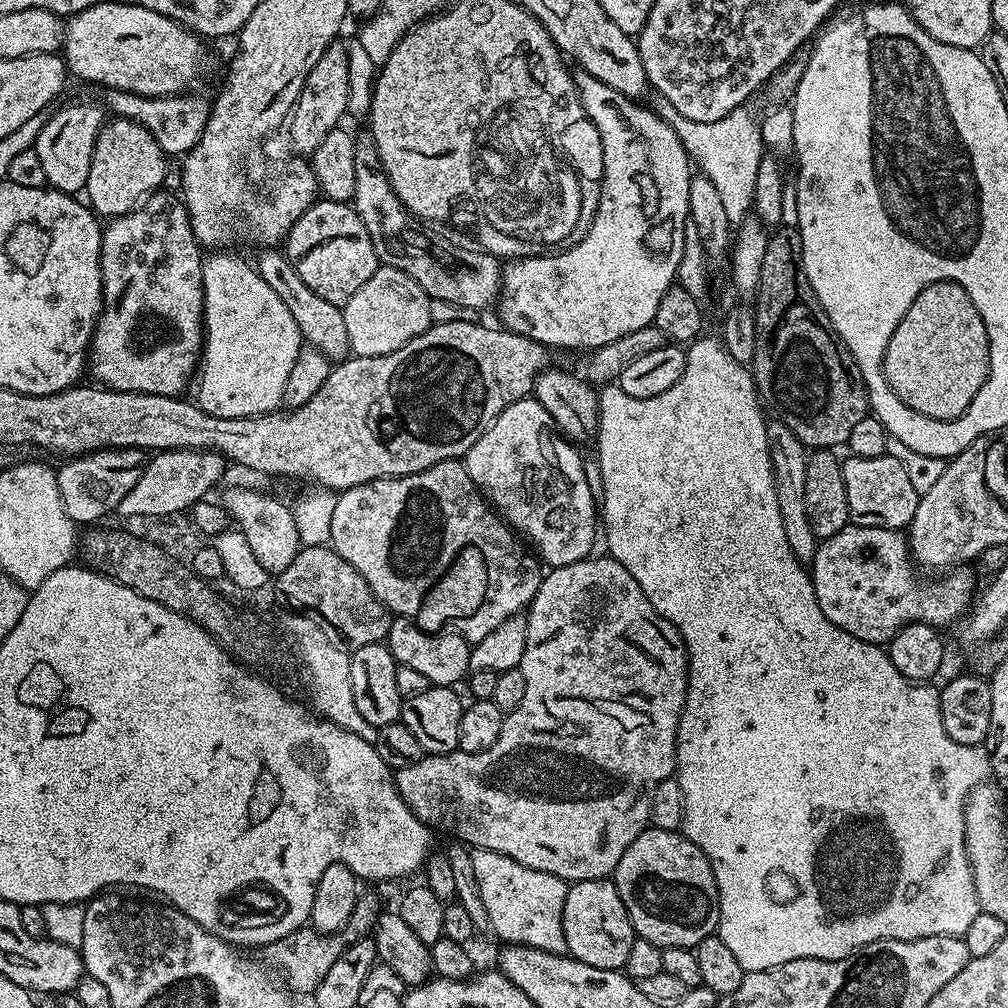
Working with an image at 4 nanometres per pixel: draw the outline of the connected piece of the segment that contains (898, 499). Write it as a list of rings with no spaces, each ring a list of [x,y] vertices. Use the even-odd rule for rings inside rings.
[[[887,454],[878,458],[849,455],[847,459],[842,463],[842,482],[846,482],[849,521],[858,528],[907,529],[921,497],[914,490],[902,462]]]

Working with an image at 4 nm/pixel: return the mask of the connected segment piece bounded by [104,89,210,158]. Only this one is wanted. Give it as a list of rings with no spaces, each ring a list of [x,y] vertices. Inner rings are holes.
[[[107,89],[104,95],[106,95],[104,104],[109,113],[146,126],[146,130],[150,130],[150,134],[154,134],[154,142],[158,142],[158,146],[168,158],[173,158],[172,156],[180,158],[188,153],[200,141],[200,135],[204,133],[204,127],[208,121],[209,101],[207,99],[199,100],[198,97],[192,96],[193,94],[139,96],[133,92]]]

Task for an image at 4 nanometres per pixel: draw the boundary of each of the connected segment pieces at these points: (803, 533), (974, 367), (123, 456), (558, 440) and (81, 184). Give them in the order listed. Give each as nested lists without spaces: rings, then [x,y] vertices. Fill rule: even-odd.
[[[783,419],[772,420],[768,426],[768,441],[772,455],[774,482],[778,490],[778,511],[782,513],[782,527],[786,530],[786,542],[800,565],[811,565],[818,538],[810,530],[810,518],[806,518],[806,466],[809,453],[804,443],[796,437],[794,430]]]
[[[943,280],[931,283],[918,294],[887,343],[883,372],[898,398],[916,413],[935,420],[955,420],[964,414],[989,374],[989,335],[978,308],[964,287]]]
[[[109,448],[69,459],[64,465],[59,465],[56,474],[58,494],[62,494],[62,506],[73,524],[92,526],[95,520],[102,519],[107,512],[115,513],[122,498],[134,490],[134,482],[138,482],[145,463],[146,456],[141,449]]]
[[[525,398],[518,402],[514,402],[510,406],[506,406],[506,410],[502,410],[502,414],[498,414],[498,418],[487,430],[485,430],[482,434],[482,438],[478,438],[478,442],[474,442],[474,446],[470,446],[468,455],[463,457],[462,460],[464,467],[467,468],[470,474],[470,478],[476,483],[476,487],[480,489],[484,499],[490,502],[491,507],[495,509],[495,511],[499,513],[499,515],[503,517],[503,519],[507,521],[507,523],[511,525],[529,545],[536,544],[536,548],[534,547],[535,555],[539,557],[545,565],[551,566],[552,568],[566,566],[567,564],[578,562],[579,560],[588,559],[594,552],[592,543],[598,540],[598,505],[594,498],[591,497],[590,489],[583,473],[584,460],[582,456],[579,456],[571,447],[575,448],[563,435],[561,435],[556,427],[556,423],[553,422],[550,418],[550,414],[544,407],[534,398]]]
[[[68,104],[65,108],[60,108],[51,113],[45,128],[36,140],[35,149],[38,158],[42,162],[42,167],[46,169],[48,184],[55,188],[57,192],[67,192],[69,194],[80,194],[85,191],[88,175],[90,174],[90,162],[94,154],[96,139],[100,129],[106,123],[106,112],[99,104]]]

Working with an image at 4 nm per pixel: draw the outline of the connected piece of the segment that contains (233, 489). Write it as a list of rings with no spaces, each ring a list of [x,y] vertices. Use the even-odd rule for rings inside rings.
[[[230,486],[220,497],[219,504],[246,538],[254,557],[270,576],[280,575],[297,556],[302,543],[293,509],[280,500],[244,486]]]

